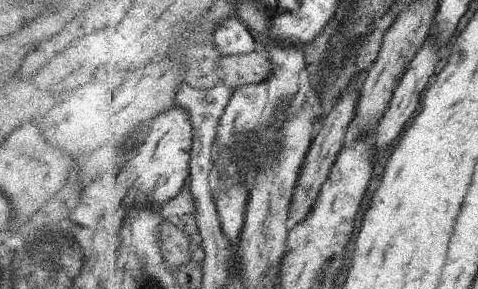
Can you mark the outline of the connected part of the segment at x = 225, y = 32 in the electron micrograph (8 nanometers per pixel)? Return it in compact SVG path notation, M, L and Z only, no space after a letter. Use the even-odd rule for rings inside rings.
M234 16L226 20L213 37L217 48L223 54L250 54L258 50L257 39L245 21Z

